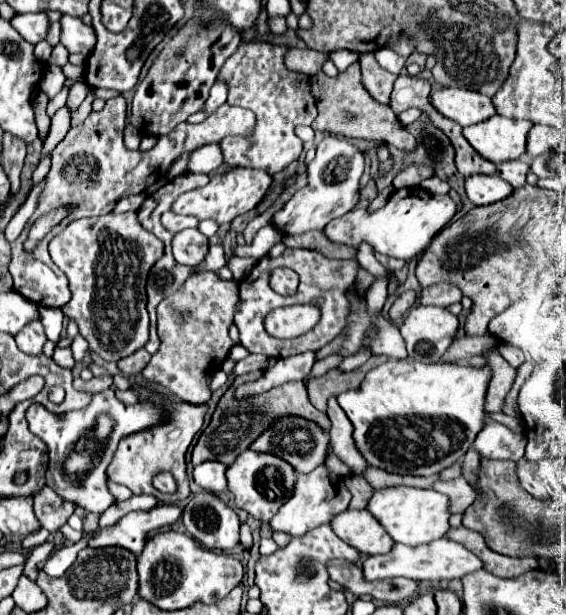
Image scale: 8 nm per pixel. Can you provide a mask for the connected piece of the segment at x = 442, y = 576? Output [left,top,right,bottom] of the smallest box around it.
[362,538,484,582]

